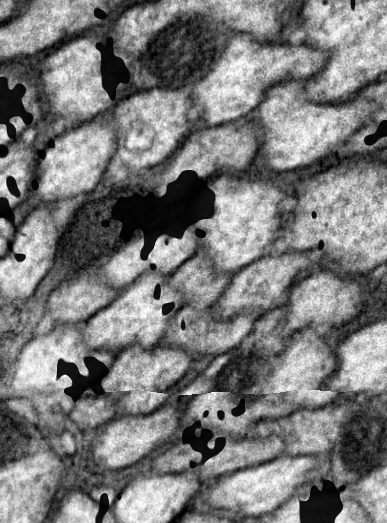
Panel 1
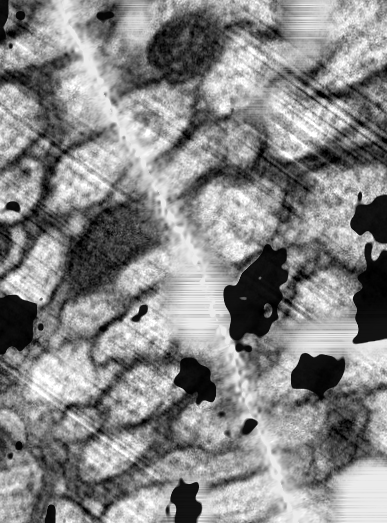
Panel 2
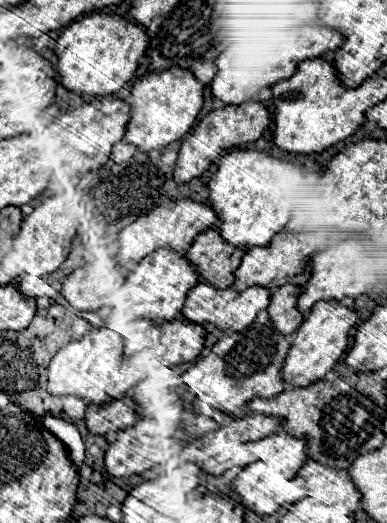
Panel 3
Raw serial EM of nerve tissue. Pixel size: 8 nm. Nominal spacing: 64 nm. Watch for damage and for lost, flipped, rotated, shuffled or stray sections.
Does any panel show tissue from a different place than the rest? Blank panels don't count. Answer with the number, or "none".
none

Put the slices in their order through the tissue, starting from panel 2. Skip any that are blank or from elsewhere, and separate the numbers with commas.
2, 1, 3

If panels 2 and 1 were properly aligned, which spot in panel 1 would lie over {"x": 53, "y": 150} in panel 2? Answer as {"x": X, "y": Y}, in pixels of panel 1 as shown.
{"x": 37, "y": 142}

